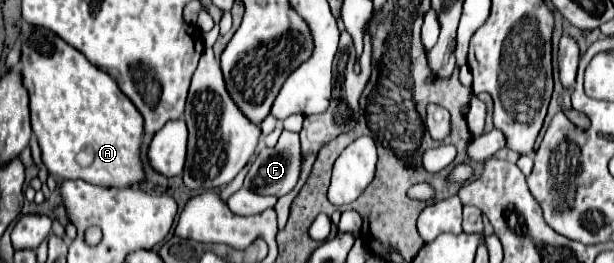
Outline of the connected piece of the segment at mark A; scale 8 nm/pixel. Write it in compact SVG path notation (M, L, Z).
M29 24L21 26L21 60L23 82L31 98L31 126L43 150L43 162L49 174L65 180L81 178L103 188L133 188L147 180L141 166L143 116L133 106L133 102L115 86L115 80L109 74L93 66L79 50L71 48L49 30L33 28Z

